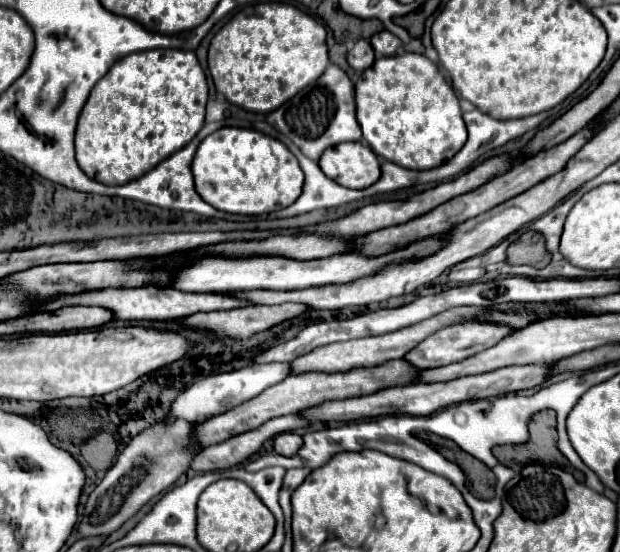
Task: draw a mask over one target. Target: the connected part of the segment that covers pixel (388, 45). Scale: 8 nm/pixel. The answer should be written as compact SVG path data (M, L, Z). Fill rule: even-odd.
M387 30L373 34L373 36L369 38L369 42L371 42L376 59L383 56L393 56L393 54L397 52L397 48L401 46L401 40L399 40L395 34L387 32Z

